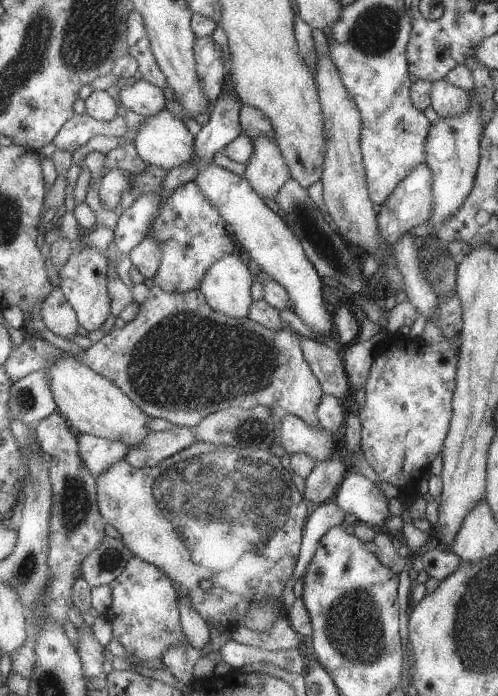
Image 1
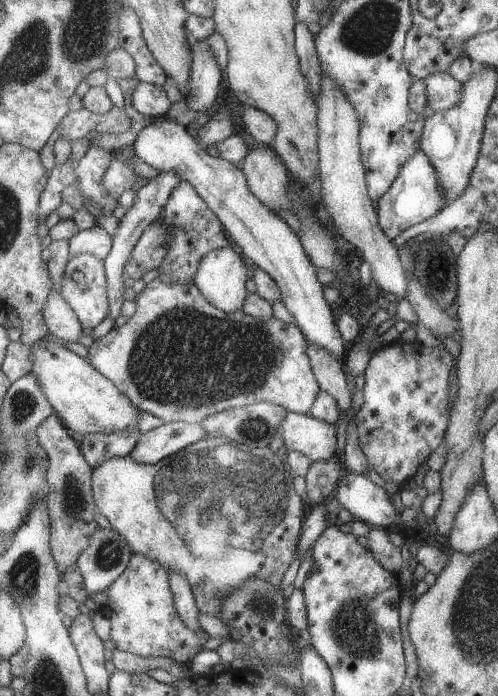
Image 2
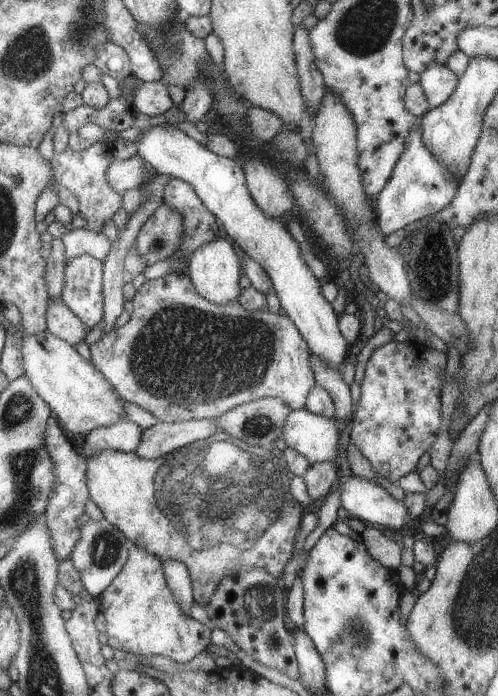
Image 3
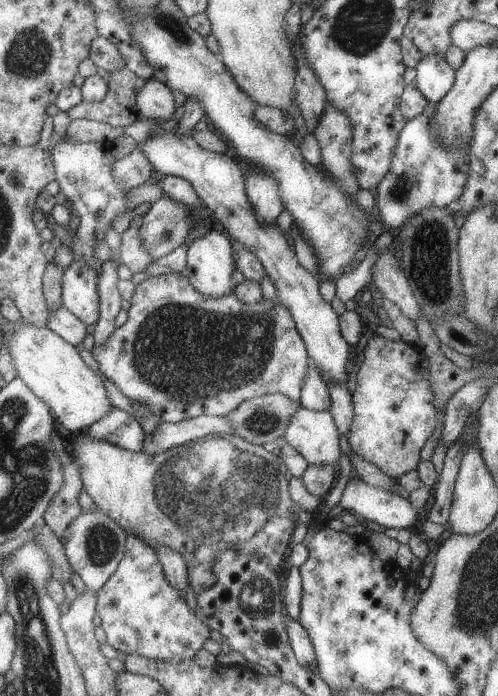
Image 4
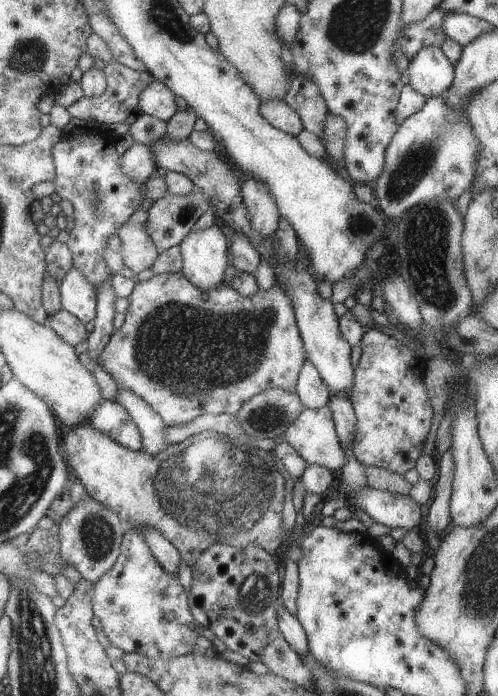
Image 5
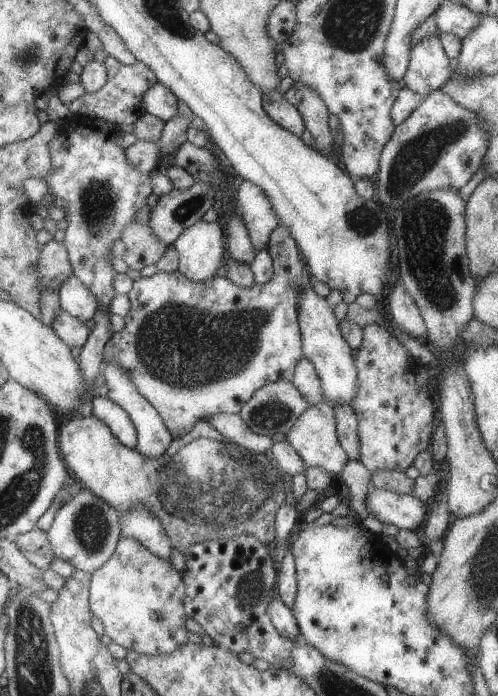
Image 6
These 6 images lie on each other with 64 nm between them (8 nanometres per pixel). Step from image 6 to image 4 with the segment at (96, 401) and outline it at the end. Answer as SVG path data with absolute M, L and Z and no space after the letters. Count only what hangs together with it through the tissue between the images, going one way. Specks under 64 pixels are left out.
M114 408L104 418L96 420L88 432L94 440L106 440L125 450L144 450L145 432L142 426L136 418L119 408Z

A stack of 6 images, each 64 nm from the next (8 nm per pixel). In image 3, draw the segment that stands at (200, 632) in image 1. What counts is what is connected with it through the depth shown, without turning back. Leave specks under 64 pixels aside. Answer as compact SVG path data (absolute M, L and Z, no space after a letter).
M168 558L162 560L162 564L166 582L170 590L172 590L174 598L176 598L176 601L180 604L182 612L184 612L186 616L191 616L190 610L192 610L192 604L194 604L195 601L188 568L186 568L182 562L178 562L178 560L168 560Z

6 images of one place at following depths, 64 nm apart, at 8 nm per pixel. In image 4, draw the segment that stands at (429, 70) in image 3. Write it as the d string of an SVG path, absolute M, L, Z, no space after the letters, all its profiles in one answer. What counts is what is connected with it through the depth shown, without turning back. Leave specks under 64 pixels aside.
M442 54L422 58L415 69L414 86L432 104L439 104L455 84L456 70L446 62Z

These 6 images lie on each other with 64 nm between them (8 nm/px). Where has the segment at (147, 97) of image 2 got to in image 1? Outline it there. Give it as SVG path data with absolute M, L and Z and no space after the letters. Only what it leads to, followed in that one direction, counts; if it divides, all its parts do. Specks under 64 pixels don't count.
M132 79L120 89L120 104L146 118L166 110L164 90L147 80Z

